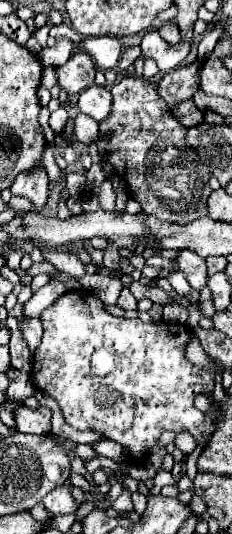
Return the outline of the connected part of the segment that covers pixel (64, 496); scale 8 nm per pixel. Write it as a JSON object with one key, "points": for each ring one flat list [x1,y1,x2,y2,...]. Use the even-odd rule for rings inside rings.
{"points":[[70,486,54,488,52,492,48,492,48,496,44,498,44,504,46,504,46,510,54,516,56,514,72,514,80,506,80,502,76,502,70,494]]}

